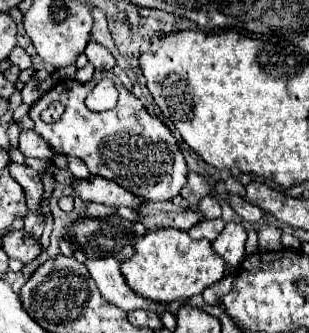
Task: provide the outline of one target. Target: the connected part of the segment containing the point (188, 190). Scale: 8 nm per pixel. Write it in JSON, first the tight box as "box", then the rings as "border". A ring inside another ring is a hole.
{"box":[180,170,212,206],"border":[[[188,170],[188,182],[182,188],[180,196],[186,198],[190,202],[190,206],[196,206],[198,200],[202,200],[202,196],[208,196],[208,194],[212,194],[212,186],[208,184],[208,180],[204,176]]]}

